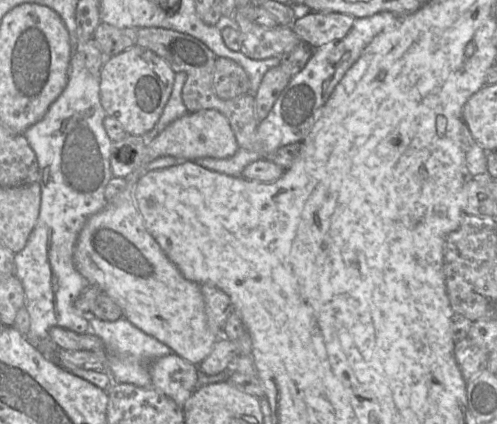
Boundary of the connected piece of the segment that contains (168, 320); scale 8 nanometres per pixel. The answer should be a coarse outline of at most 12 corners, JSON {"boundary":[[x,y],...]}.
{"boundary":[[136,172],[87,219],[74,265],[198,366],[223,335],[144,227]]}

